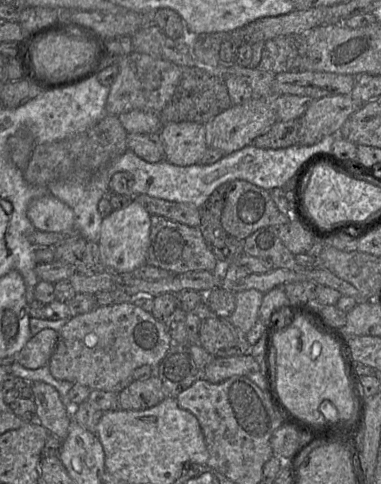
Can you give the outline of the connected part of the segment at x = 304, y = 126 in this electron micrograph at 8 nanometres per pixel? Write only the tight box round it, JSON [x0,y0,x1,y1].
[298,95,358,145]

